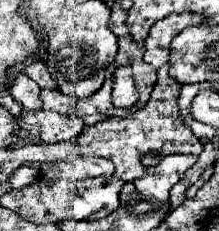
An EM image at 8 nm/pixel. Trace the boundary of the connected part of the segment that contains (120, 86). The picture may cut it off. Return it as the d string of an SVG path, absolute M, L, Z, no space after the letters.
M121 66L115 71L115 85L113 85L113 105L115 107L131 107L138 103L138 96L132 71L129 66Z

